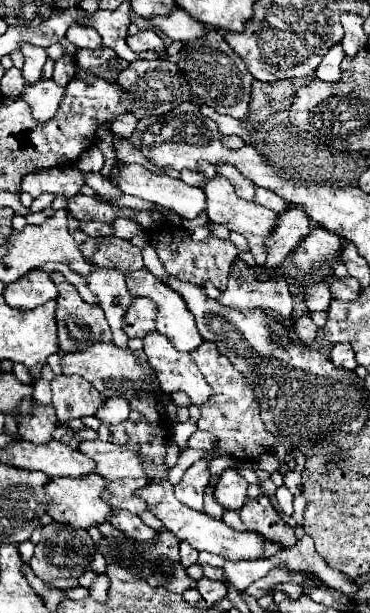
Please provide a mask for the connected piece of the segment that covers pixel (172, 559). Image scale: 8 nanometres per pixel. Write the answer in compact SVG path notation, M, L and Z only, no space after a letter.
M161 530L159 532L159 542L151 544L151 542L135 542L131 538L117 538L117 544L109 542L111 536L105 536L97 548L103 552L107 562L123 562L131 572L141 574L151 586L163 586L171 592L179 592L183 594L185 590L197 588L197 580L187 576L187 568L181 564L179 560L179 540L169 534L169 530Z

